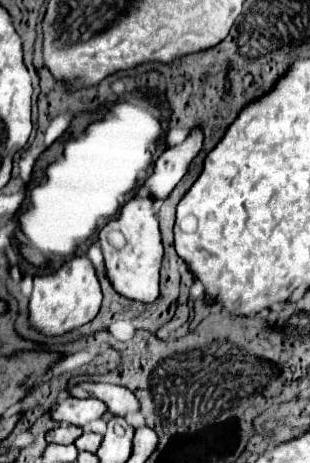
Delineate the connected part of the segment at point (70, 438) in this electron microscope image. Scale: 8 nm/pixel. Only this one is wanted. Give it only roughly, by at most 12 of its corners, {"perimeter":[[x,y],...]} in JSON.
{"perimeter":[[60,425],[46,433],[48,443],[70,445],[80,427]]}

